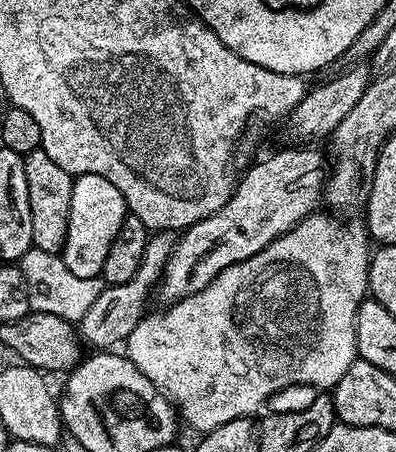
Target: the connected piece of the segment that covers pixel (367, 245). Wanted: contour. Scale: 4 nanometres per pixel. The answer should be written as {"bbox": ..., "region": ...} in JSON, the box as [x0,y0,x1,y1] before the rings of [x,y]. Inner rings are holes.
{"bbox":[127,212,371,432],"region":[[[314,212],[309,214],[299,224],[295,224],[283,236],[279,236],[263,252],[251,256],[242,262],[236,262],[229,266],[207,288],[203,288],[194,294],[188,294],[185,298],[178,299],[177,302],[166,305],[165,310],[158,314],[146,313],[140,324],[131,332],[127,343],[127,357],[129,361],[143,372],[161,389],[162,394],[168,396],[176,409],[179,411],[179,418],[193,430],[208,432],[227,424],[236,418],[248,418],[256,415],[257,410],[272,394],[277,394],[280,390],[285,390],[288,386],[318,386],[316,389],[321,392],[328,391],[337,385],[339,380],[343,380],[343,372],[351,368],[351,364],[358,361],[357,341],[355,340],[355,316],[357,306],[364,301],[369,288],[369,259],[371,257],[371,239],[369,231],[364,221],[344,222],[344,217],[334,216],[332,213]]]}

